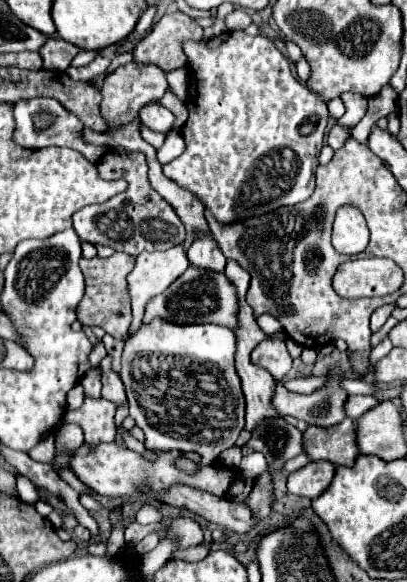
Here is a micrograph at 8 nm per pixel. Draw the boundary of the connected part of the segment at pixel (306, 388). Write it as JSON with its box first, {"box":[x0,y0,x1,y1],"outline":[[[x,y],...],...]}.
{"box":[283,376,329,393],"outline":[[[318,376],[318,377],[299,377],[299,379],[289,379],[287,383],[283,383],[285,387],[287,387],[287,391],[293,391],[293,393],[311,393],[315,387],[319,387],[321,385],[321,381],[323,381],[323,377],[325,377],[324,384],[329,380],[329,377],[324,376]]]}

